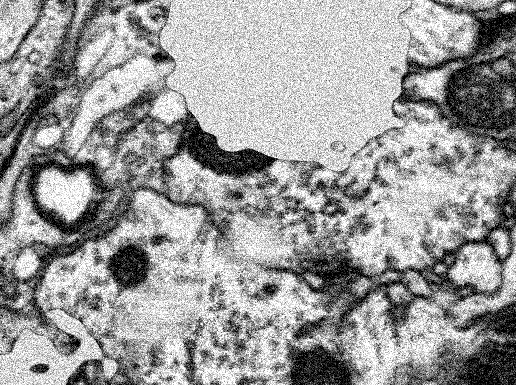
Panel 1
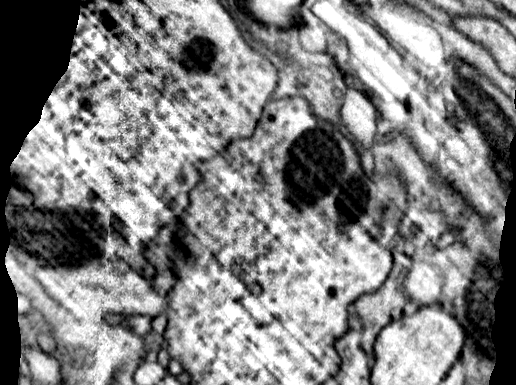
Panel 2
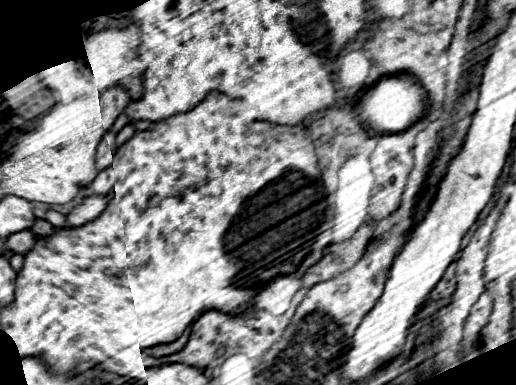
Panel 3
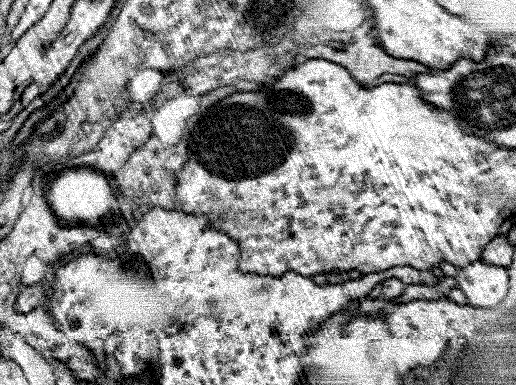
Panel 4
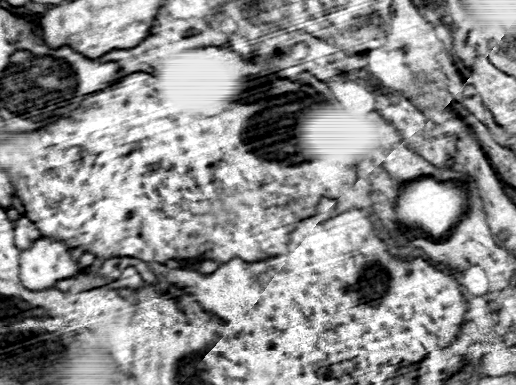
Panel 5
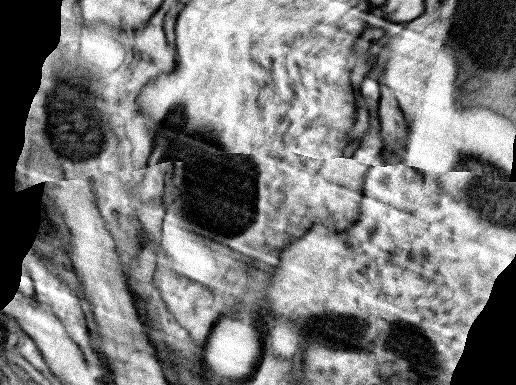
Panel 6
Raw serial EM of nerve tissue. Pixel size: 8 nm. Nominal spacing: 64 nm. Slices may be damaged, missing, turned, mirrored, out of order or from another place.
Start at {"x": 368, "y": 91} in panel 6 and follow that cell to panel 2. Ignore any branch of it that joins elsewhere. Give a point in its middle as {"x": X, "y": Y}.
{"x": 141, "y": 325}

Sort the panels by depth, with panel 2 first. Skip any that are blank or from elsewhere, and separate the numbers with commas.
2, 1, 5, 4, 6, 3

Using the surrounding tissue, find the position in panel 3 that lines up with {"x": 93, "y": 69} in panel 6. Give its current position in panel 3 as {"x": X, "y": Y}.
{"x": 261, "y": 372}

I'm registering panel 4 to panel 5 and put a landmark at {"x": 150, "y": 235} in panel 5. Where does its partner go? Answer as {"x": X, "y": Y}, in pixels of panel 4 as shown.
{"x": 375, "y": 247}

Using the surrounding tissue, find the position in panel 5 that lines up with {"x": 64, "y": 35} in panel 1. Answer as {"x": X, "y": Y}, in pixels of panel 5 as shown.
{"x": 461, "y": 23}

